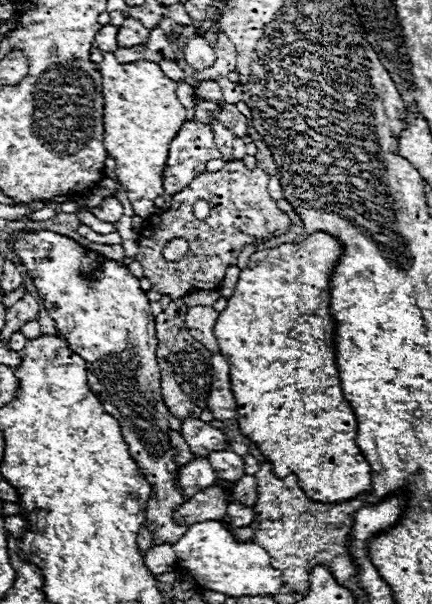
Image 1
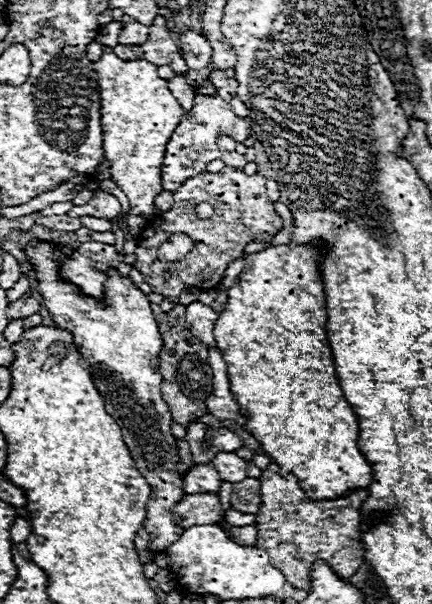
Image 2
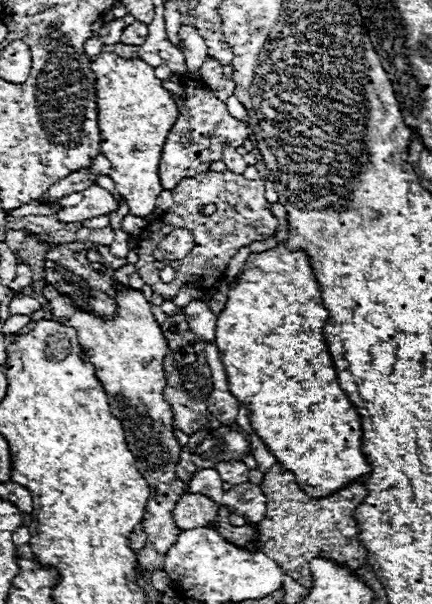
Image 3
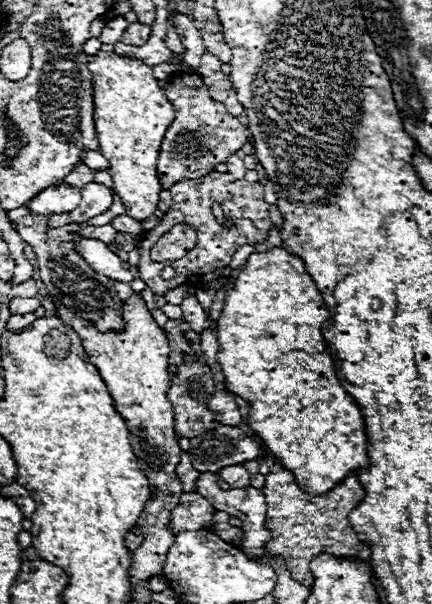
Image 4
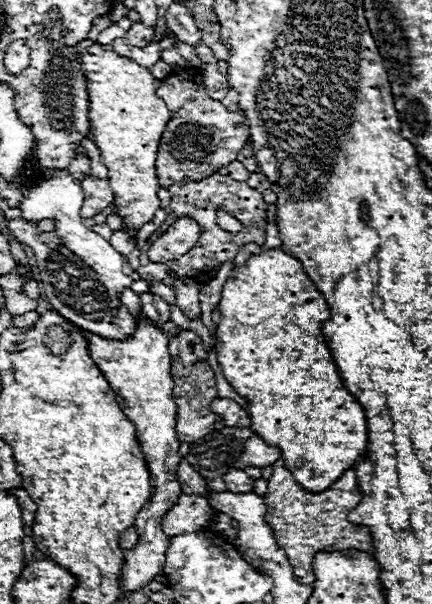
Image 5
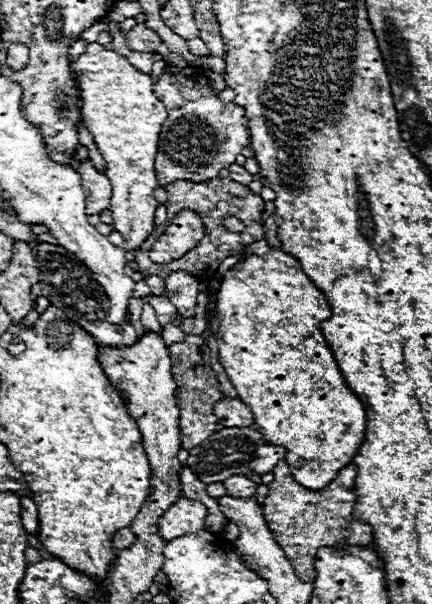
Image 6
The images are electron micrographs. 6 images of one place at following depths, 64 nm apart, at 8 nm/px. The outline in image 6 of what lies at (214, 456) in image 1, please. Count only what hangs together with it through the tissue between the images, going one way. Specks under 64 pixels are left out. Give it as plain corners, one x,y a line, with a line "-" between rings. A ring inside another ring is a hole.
234,474
232,478
224,480
224,486
226,486
228,494
232,494
236,498
252,498
256,494
256,484
252,480
248,480
246,476

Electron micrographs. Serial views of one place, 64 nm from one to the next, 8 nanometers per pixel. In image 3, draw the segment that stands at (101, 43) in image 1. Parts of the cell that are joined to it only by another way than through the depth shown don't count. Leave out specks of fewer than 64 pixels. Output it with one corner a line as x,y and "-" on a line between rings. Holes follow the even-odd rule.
112,20
112,22
106,22
106,24
102,24
102,28
98,30
98,38
100,38
100,42
102,44
110,44
110,46
114,46
114,44
118,44
120,42
120,34
124,32
124,20

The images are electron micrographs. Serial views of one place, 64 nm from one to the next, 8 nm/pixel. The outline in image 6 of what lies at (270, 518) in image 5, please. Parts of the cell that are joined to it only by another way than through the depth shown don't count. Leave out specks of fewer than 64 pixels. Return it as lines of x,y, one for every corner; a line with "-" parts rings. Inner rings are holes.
284,460
276,464
272,470
274,480
268,484
268,496
264,500
264,518
268,522
268,528
272,530
278,546
286,552
286,558
292,562
296,576
302,582
312,582
316,576
314,570
314,556
318,548
322,546
364,546
368,548
372,544
372,526
354,520
352,510
356,504
356,492
354,492
354,478
356,478
356,466
346,466
340,470
336,480
326,486
326,490
312,492
304,486
300,486
-
352,540
352,544
340,544

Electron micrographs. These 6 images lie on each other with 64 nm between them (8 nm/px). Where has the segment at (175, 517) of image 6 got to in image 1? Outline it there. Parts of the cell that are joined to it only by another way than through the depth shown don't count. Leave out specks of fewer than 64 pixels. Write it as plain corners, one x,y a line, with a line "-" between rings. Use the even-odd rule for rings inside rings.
222,484
210,486
194,494
176,510
176,522
192,526
204,520
222,520
226,516
230,494
232,490
226,490
226,486

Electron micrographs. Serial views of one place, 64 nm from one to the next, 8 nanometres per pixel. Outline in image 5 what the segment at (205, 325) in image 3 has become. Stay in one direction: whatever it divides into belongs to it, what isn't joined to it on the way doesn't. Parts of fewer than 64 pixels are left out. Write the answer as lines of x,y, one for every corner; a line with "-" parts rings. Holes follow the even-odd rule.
182,278
174,284
174,290
176,290
176,306
184,312
184,316
190,320
200,318
202,316
202,310
198,304
200,286
192,278

